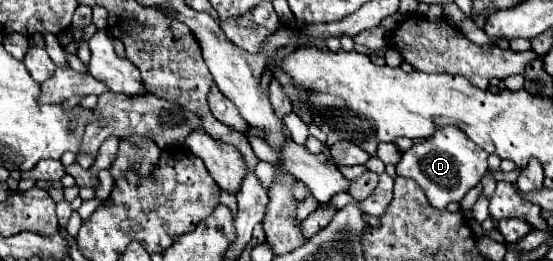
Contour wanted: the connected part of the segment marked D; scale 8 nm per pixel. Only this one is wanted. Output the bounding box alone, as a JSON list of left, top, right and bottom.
[396,126,488,208]

